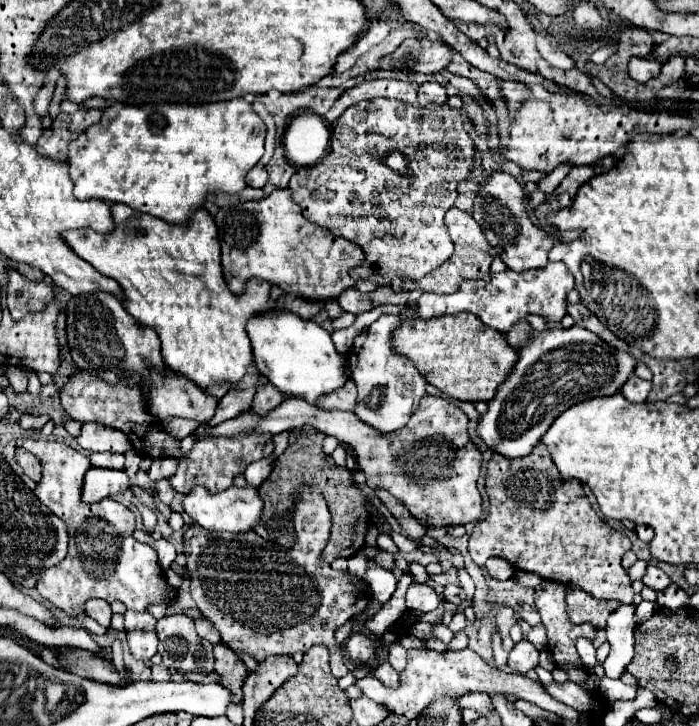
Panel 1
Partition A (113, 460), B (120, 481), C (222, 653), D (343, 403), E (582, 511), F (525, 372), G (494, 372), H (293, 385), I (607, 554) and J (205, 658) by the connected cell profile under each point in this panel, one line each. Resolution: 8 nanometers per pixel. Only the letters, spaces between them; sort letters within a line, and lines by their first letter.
A
B
C
D
E I
F
G
H
J

